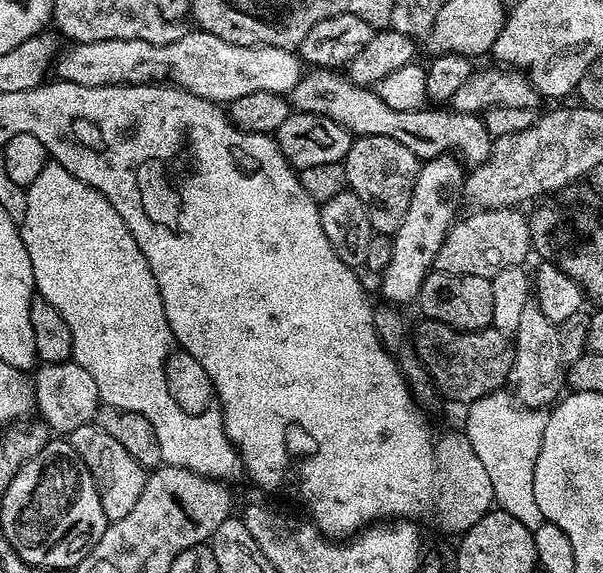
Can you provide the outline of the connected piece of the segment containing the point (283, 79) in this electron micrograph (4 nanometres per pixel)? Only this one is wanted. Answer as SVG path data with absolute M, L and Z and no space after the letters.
M187 31L175 43L143 43L139 39L103 39L102 41L83 41L70 44L69 50L58 52L55 58L56 76L63 81L79 83L83 87L100 85L152 85L168 83L185 89L188 93L199 95L214 103L228 103L251 91L271 91L282 95L290 94L297 88L303 76L303 62L296 52L267 47L266 45L232 45L215 35L204 31Z

